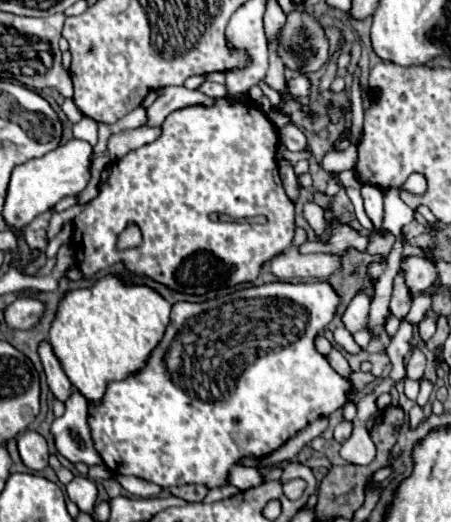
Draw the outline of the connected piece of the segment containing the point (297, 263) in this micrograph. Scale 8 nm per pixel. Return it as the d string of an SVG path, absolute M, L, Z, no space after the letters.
M296 229L294 243L288 251L274 257L270 263L270 271L280 279L306 279L306 277L323 278L340 271L341 263L336 255L300 255L298 245L306 241L306 233L302 229Z

